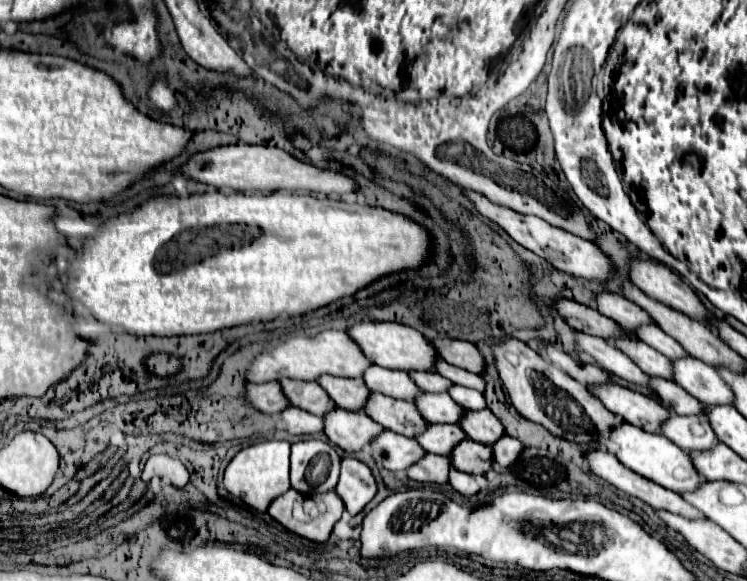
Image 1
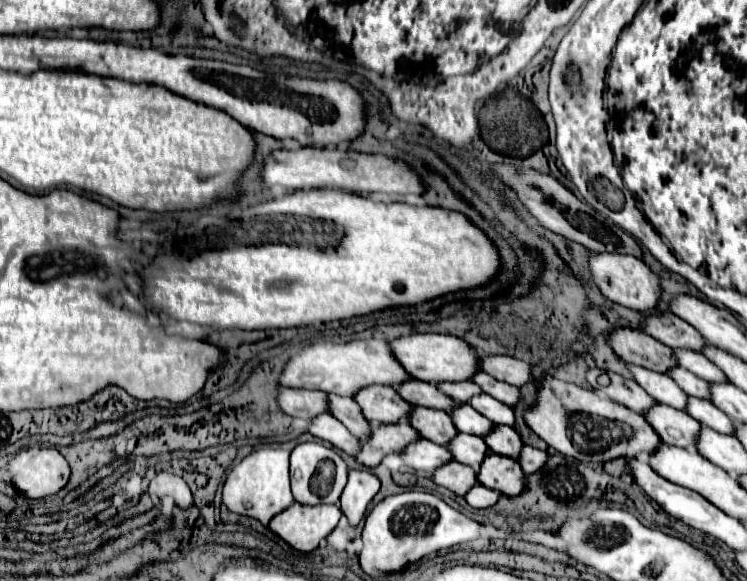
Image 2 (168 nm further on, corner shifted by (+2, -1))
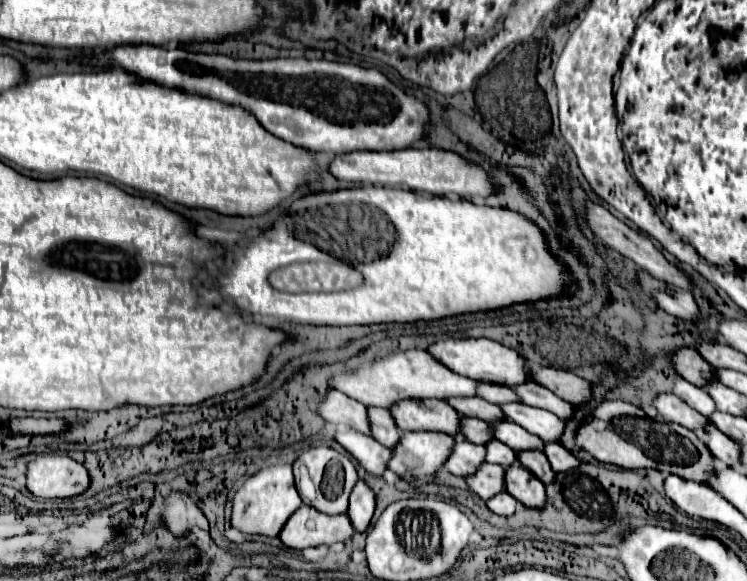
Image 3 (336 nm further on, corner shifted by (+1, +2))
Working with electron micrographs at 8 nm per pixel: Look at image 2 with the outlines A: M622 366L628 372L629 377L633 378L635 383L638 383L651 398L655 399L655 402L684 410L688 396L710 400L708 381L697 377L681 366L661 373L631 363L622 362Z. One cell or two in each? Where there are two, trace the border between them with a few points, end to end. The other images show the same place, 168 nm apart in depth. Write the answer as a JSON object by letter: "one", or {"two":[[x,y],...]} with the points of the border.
{"A":{"two":[[666,372],[676,384],[687,396]]}}

